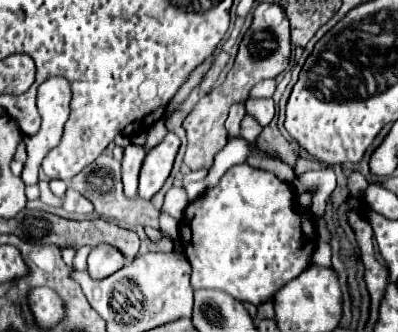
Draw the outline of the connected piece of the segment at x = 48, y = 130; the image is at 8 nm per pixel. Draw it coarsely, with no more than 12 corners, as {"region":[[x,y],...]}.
{"region":[[68,79],[38,87],[42,127],[24,139],[26,185],[38,183],[42,159],[60,143],[70,115]]}

